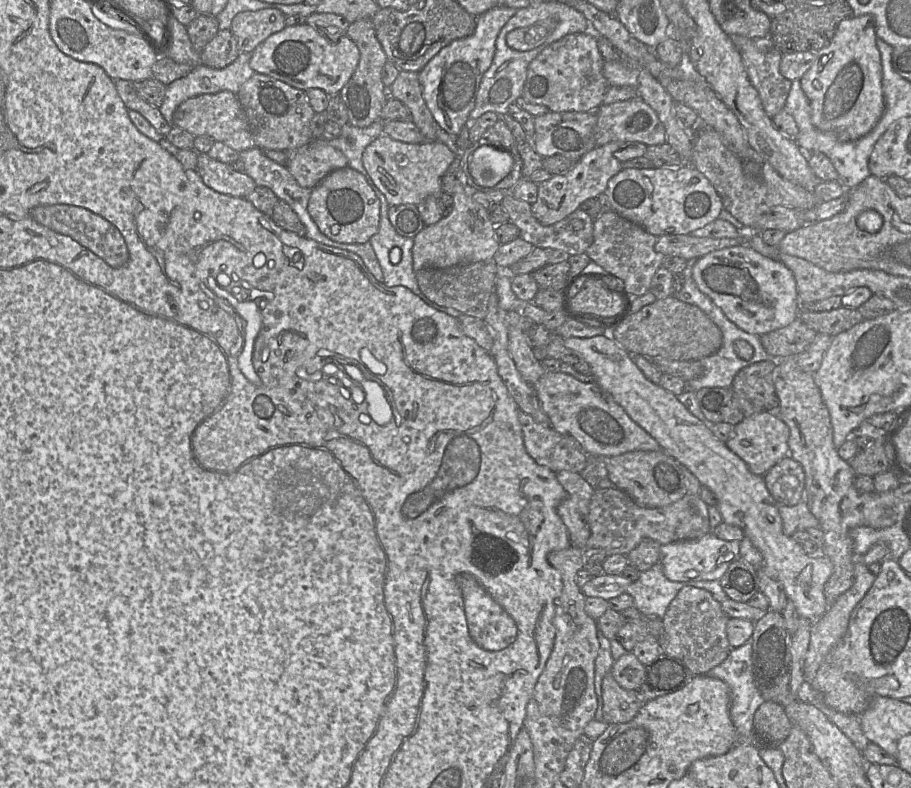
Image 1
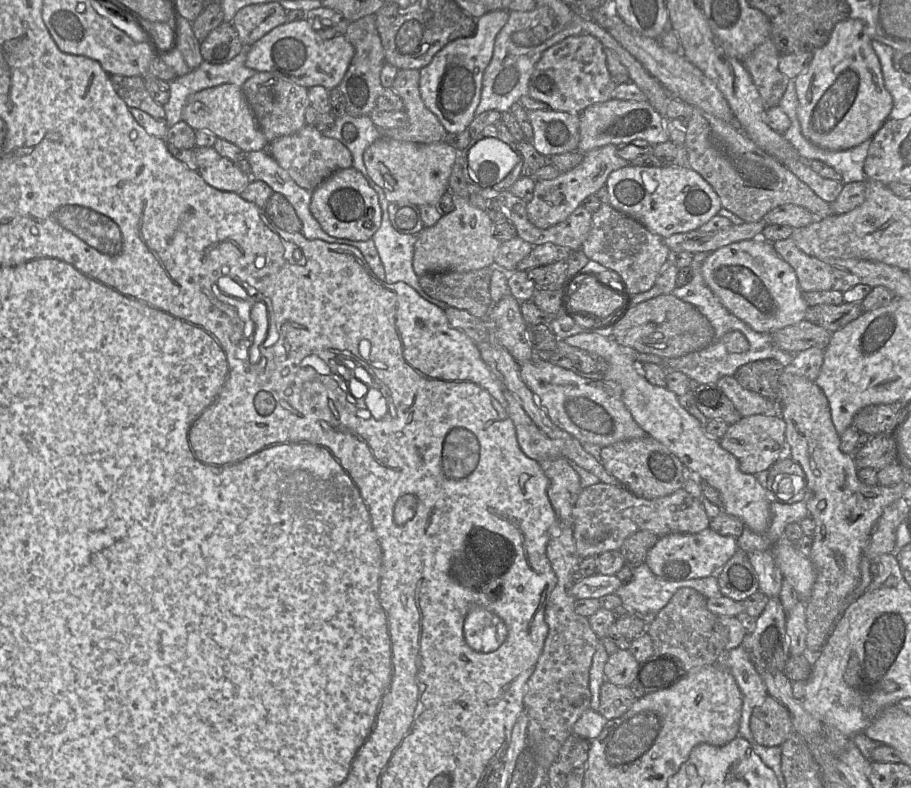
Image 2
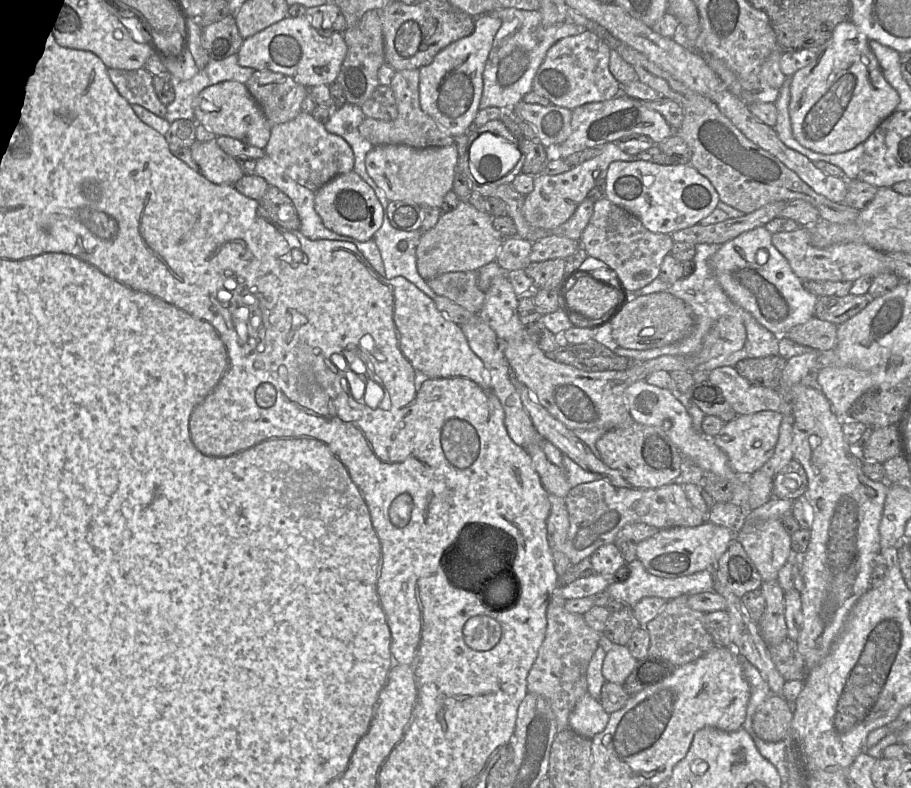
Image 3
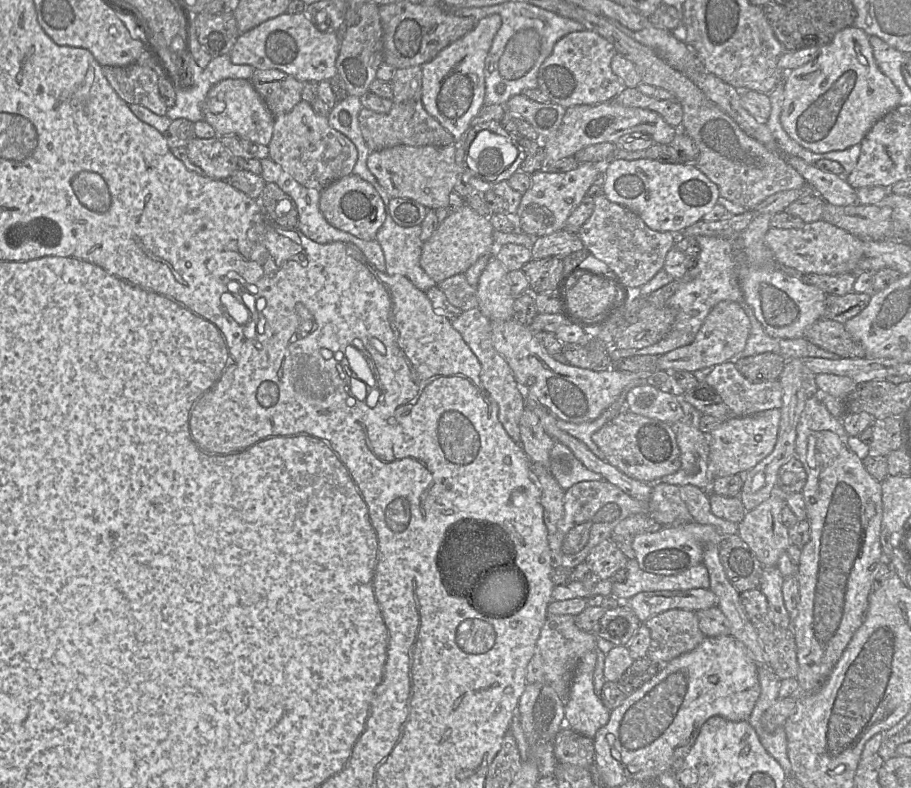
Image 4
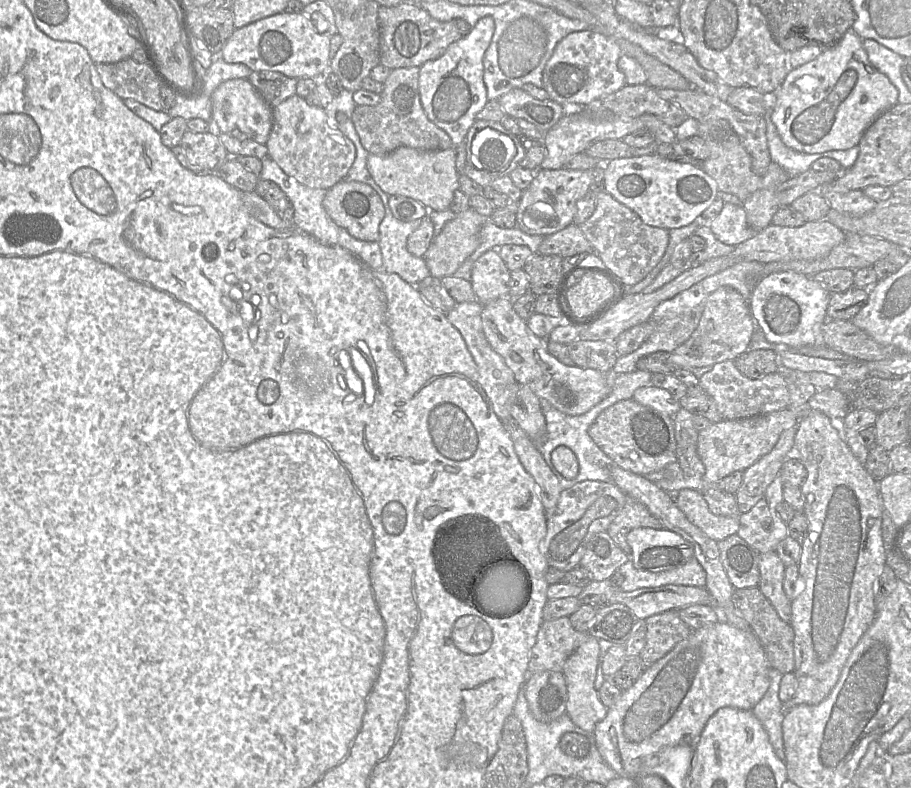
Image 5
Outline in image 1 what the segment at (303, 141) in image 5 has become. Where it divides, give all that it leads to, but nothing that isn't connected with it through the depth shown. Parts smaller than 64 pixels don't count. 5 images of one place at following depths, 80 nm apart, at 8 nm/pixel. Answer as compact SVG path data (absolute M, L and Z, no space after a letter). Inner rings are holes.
M323 138L284 152L287 153L285 167L304 188L312 189L332 171L348 166L346 156Z

